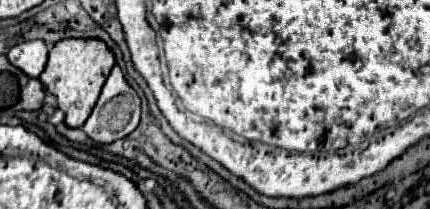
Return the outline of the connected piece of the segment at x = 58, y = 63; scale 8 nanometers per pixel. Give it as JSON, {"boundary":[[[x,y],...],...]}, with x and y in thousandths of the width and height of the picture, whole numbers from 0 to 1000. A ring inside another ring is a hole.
{"boundary":[[[144,187],[116,234],[107,330],[88,378],[98,388],[98,416],[107,426],[107,445],[130,455],[130,502],[135,522],[149,531],[149,589],[158,608],[191,608],[219,493],[228,483],[228,435],[237,426],[260,321],[265,321],[265,263],[237,196]]]}

